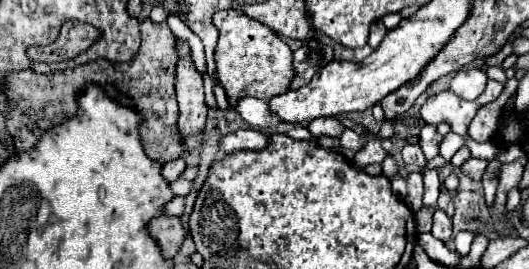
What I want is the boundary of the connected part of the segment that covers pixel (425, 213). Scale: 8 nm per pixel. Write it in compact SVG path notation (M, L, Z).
M425 207L421 211L415 213L415 223L419 231L431 231L431 223L433 223L433 213L437 211L437 207Z

